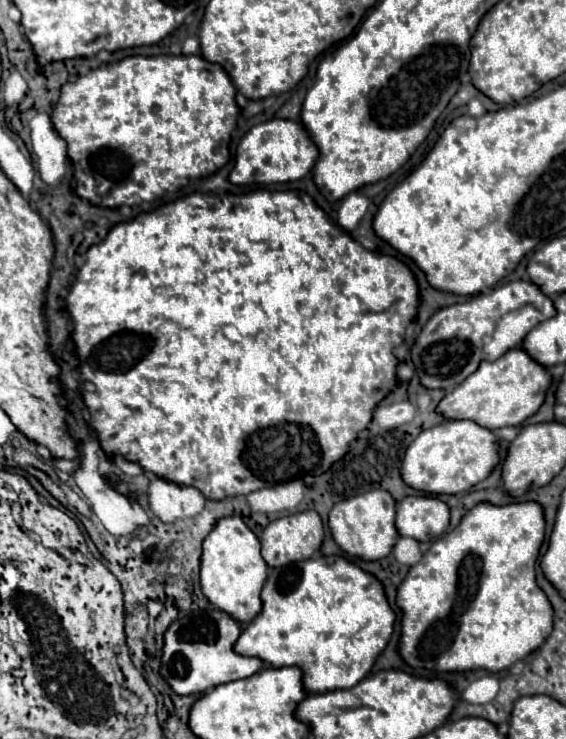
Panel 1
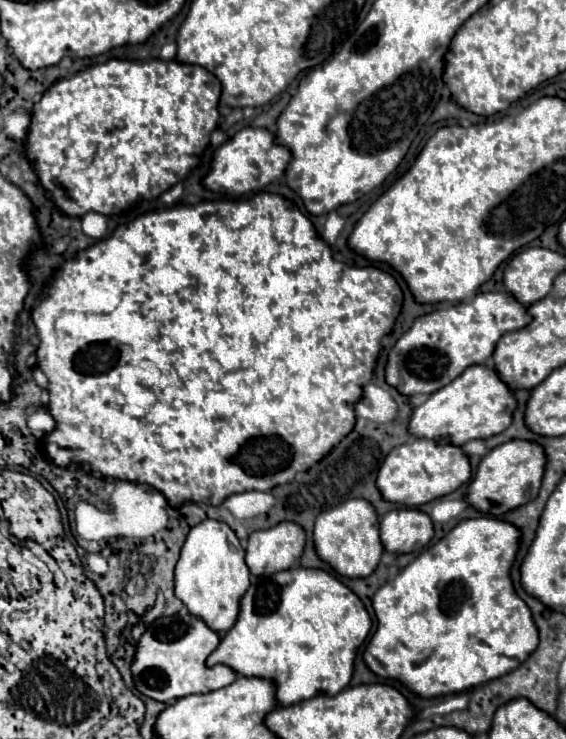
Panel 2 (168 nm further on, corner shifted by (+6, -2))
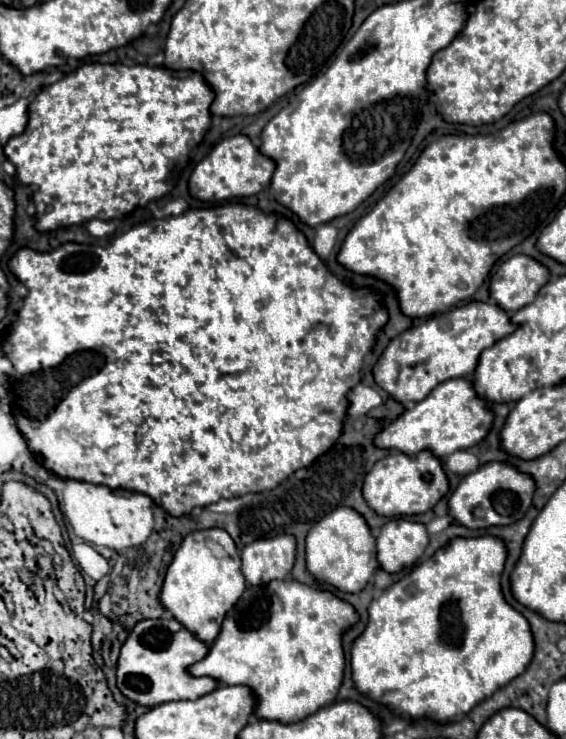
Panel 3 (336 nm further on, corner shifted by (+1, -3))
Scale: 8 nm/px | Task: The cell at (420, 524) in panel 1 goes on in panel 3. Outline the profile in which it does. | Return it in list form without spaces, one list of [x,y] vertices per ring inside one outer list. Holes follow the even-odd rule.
[[[397,517],[387,521],[377,537],[377,559],[385,571],[399,573],[411,567],[427,545],[429,533],[423,523]]]

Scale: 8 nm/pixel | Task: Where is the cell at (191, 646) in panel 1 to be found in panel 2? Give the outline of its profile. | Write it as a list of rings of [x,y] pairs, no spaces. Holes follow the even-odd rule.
[[[180,610],[174,616],[162,616],[154,620],[140,636],[134,660],[130,664],[136,690],[152,700],[168,704],[176,698],[184,698],[190,694],[206,694],[232,684],[236,672],[228,666],[204,666],[208,654],[212,654],[212,650],[216,650],[218,644],[220,636],[208,630],[208,626],[200,622],[200,618],[192,618],[192,614],[188,614],[186,610]]]

